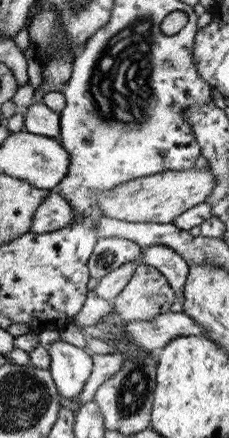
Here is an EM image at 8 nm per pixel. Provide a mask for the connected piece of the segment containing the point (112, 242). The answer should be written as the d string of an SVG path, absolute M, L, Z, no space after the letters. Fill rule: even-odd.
M101 238L88 261L90 277L100 277L129 261L137 261L142 255L142 247L127 238Z

